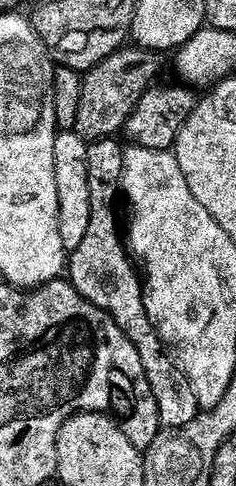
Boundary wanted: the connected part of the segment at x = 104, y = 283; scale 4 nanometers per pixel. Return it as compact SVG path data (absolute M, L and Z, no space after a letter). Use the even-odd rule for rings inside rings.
M105 219L105 223L101 223L101 231L93 227L93 235L101 235L101 239L85 239L83 245L79 245L72 252L67 263L68 278L83 298L91 301L99 310L112 315L139 349L144 368L147 369L148 380L151 381L157 404L161 409L162 424L172 430L189 427L202 412L201 402L185 367L172 348L163 342L157 327L150 319L146 309L147 287L142 280L141 283L137 280L137 271L133 268L134 260L123 238L123 231L113 231L113 223Z

